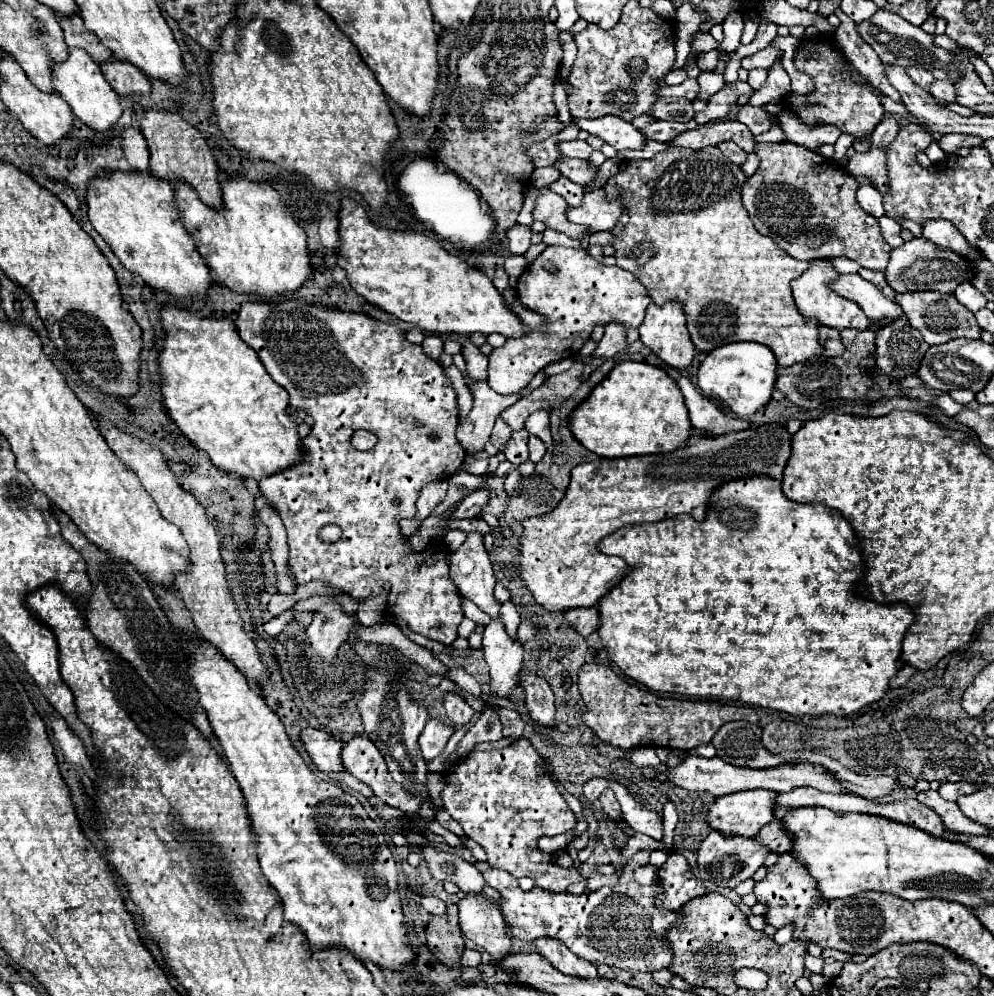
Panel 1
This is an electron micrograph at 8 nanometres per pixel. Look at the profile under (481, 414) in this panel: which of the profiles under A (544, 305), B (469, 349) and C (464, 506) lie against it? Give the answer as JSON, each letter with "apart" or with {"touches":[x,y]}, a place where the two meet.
{"A":{"touches":[499,392]},"B":{"touches":[477,380]},"C":"apart"}

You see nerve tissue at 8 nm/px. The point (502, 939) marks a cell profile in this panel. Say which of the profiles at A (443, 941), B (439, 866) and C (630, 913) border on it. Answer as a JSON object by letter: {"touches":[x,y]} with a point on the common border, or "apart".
{"A":{"touches":[458,923]},"B":{"touches":[471,893]},"C":{"touches":[502,914]}}

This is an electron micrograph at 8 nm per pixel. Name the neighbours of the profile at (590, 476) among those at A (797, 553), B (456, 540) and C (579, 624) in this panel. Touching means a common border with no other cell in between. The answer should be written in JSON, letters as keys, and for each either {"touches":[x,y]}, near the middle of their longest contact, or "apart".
{"A":{"touches":[663,520]},"B":"apart","C":{"touches":[580,607]}}

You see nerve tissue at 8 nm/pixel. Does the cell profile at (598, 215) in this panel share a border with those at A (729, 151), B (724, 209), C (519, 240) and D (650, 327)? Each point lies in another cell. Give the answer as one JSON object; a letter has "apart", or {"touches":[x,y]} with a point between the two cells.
{"A":"apart","B":{"touches":[621,205]},"C":"apart","D":"apart"}

